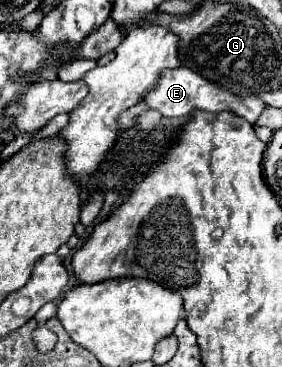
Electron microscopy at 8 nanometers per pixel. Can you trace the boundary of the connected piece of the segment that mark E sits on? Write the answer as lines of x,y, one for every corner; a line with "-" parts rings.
180,66
180,68
174,68
174,70
164,70
160,80
154,84
152,90
146,92
146,96
140,102
148,104
148,108
152,108
152,110
158,110
166,118
182,118
196,108
206,110
206,112
232,110
234,114
246,118
250,124
254,124
254,120
264,110
264,104
258,98
250,98
250,96
248,98
232,98
232,94
228,90
204,80
200,74
194,74
186,66

